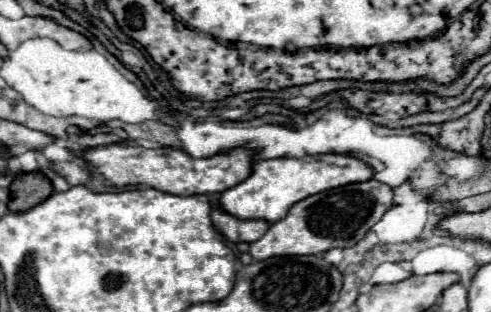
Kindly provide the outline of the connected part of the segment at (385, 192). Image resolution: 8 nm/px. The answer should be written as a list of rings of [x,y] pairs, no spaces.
[[[377,180],[355,182],[321,194],[313,194],[297,202],[283,220],[271,224],[265,236],[249,246],[249,254],[255,260],[267,260],[273,256],[325,254],[327,250],[333,248],[355,246],[391,206],[393,206],[393,188]]]

